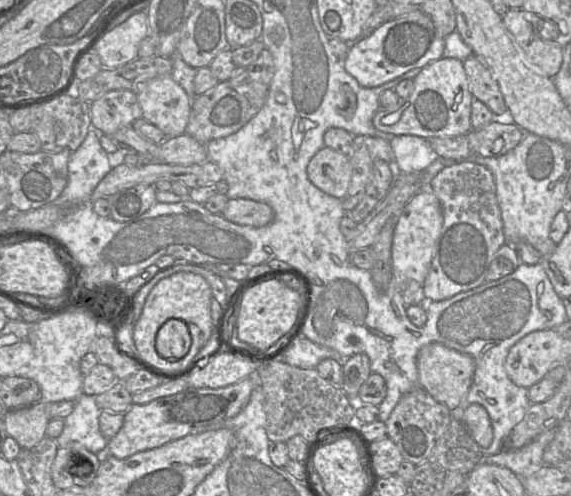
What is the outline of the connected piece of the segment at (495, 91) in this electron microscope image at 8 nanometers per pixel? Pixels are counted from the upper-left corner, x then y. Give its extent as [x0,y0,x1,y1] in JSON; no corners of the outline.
[463,54,507,115]

